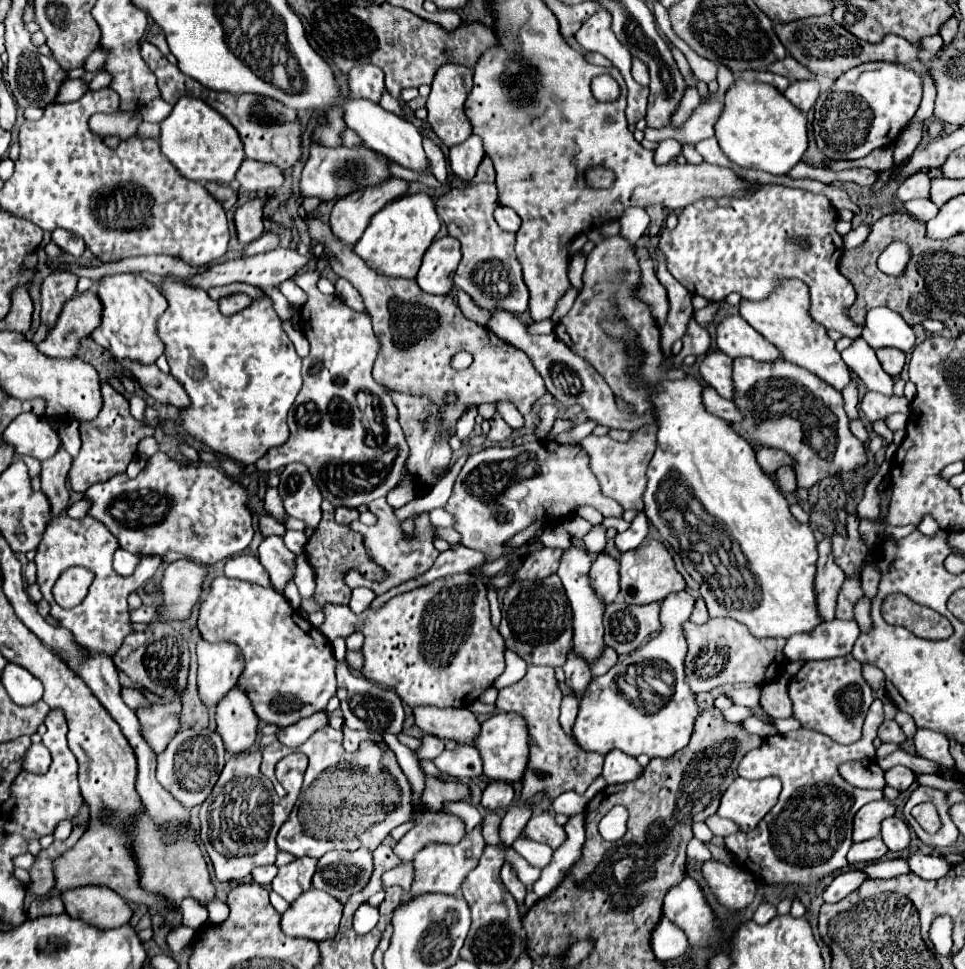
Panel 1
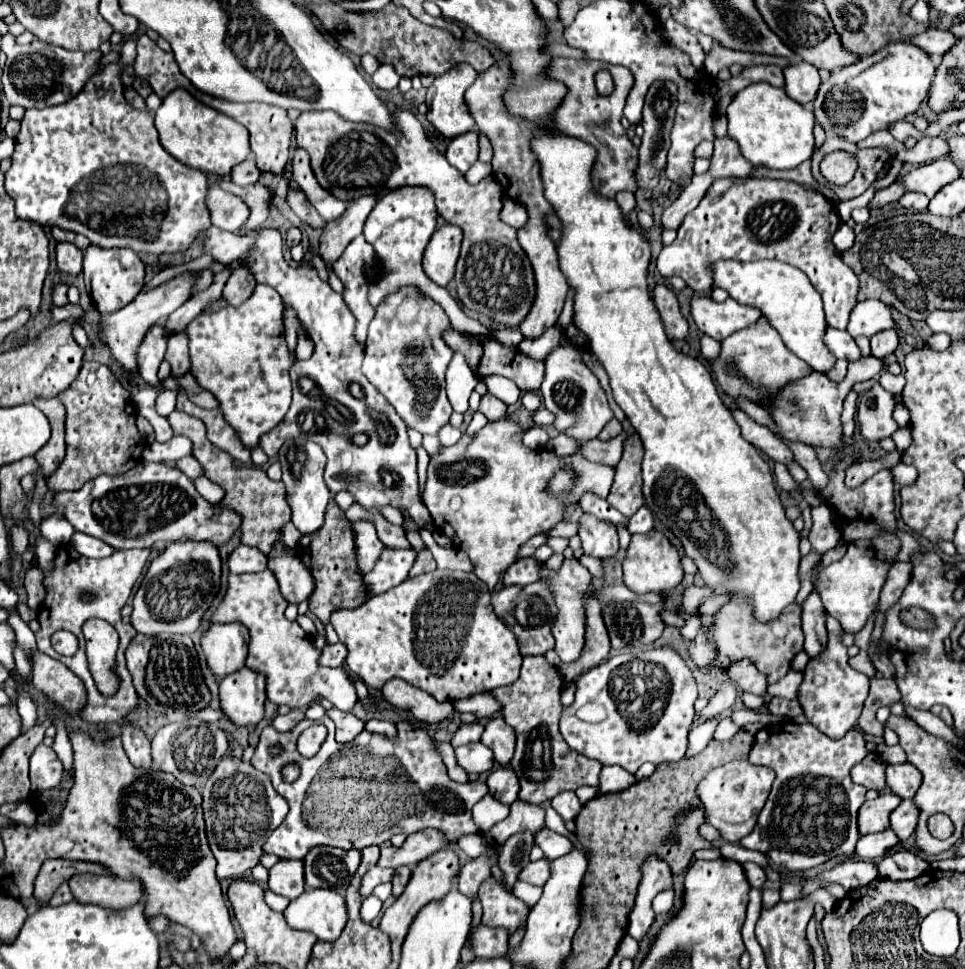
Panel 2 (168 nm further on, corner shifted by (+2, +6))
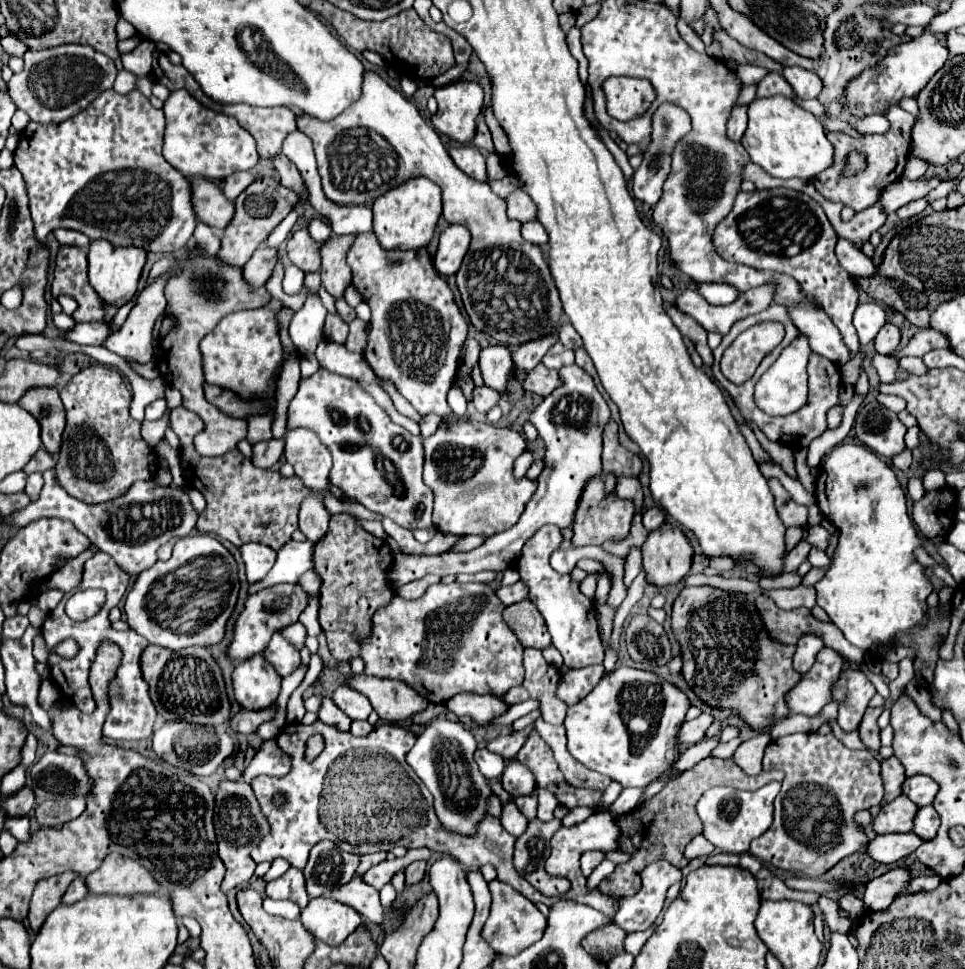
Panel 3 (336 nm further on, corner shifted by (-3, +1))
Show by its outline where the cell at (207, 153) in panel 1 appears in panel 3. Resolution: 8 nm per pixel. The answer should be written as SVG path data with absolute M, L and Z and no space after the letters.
M176 90L162 106L166 116L164 134L164 158L184 176L202 176L208 180L224 180L226 176L252 170L258 162L256 142L248 130L244 130L236 118L214 112L202 106L186 90Z

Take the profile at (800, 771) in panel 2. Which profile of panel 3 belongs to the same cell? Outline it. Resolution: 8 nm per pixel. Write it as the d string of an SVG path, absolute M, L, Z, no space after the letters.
M792 734L772 740L764 750L762 760L764 770L782 770L786 776L782 780L782 790L774 800L774 822L772 826L750 844L750 852L776 868L798 872L810 878L818 878L828 872L842 858L854 854L864 844L868 844L866 834L856 826L854 814L864 808L878 806L884 796L884 784L880 778L880 762L870 754L870 750L850 750L836 740L834 734Z

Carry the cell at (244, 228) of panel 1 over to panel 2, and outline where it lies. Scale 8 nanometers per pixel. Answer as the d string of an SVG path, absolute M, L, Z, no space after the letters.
M211 183L209 187L207 207L211 213L211 223L223 231L237 233L249 219L249 207L245 201L233 193L223 191L217 183Z

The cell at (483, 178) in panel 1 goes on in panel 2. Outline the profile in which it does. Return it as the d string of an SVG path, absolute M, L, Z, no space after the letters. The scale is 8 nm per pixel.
M479 135L479 161L481 163L489 163L493 157L493 149L491 149L491 143L487 137Z

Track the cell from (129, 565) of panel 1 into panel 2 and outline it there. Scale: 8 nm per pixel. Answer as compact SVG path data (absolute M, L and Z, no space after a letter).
M73 533L71 545L81 555L87 555L87 557L93 557L93 559L103 559L103 557L109 557L109 555L115 553L115 549L111 545L107 545L101 539L95 539L91 535L85 535L85 533Z

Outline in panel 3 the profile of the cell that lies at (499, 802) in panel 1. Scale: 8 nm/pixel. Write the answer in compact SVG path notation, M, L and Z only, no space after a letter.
M512 760L502 774L502 788L508 790L514 798L522 794L530 794L536 788L534 774L530 774L530 770L522 766L522 762Z

